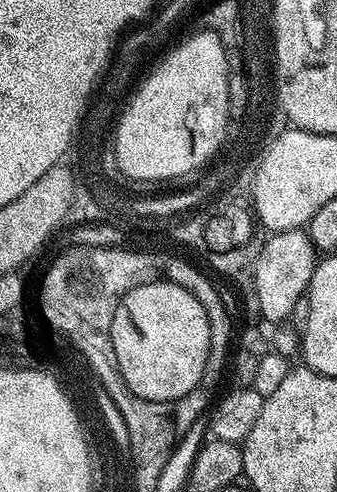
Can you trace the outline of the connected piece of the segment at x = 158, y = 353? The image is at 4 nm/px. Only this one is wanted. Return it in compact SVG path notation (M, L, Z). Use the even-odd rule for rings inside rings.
M170 280L136 287L122 297L112 316L110 342L121 362L126 383L136 396L153 403L173 403L201 386L209 353L209 320L202 304L184 287Z

